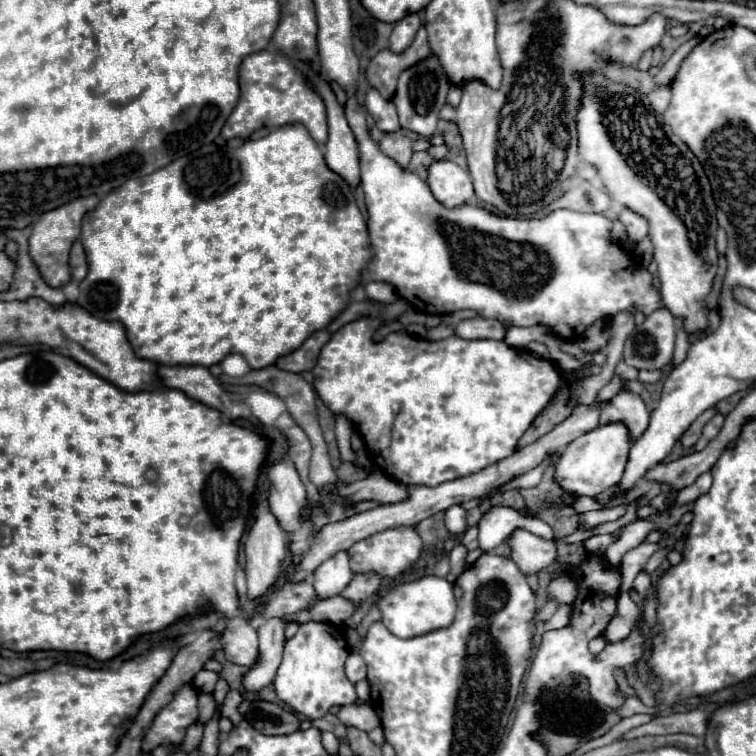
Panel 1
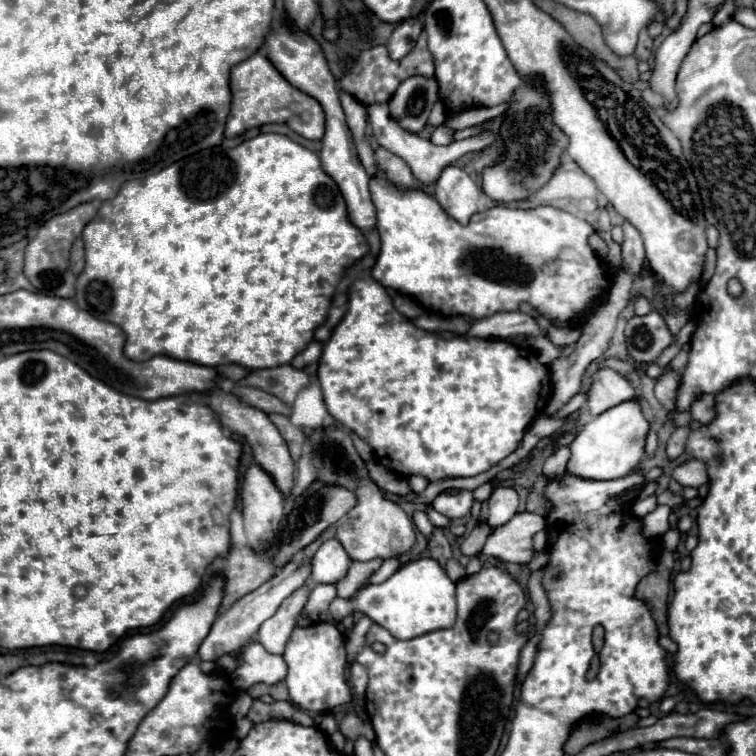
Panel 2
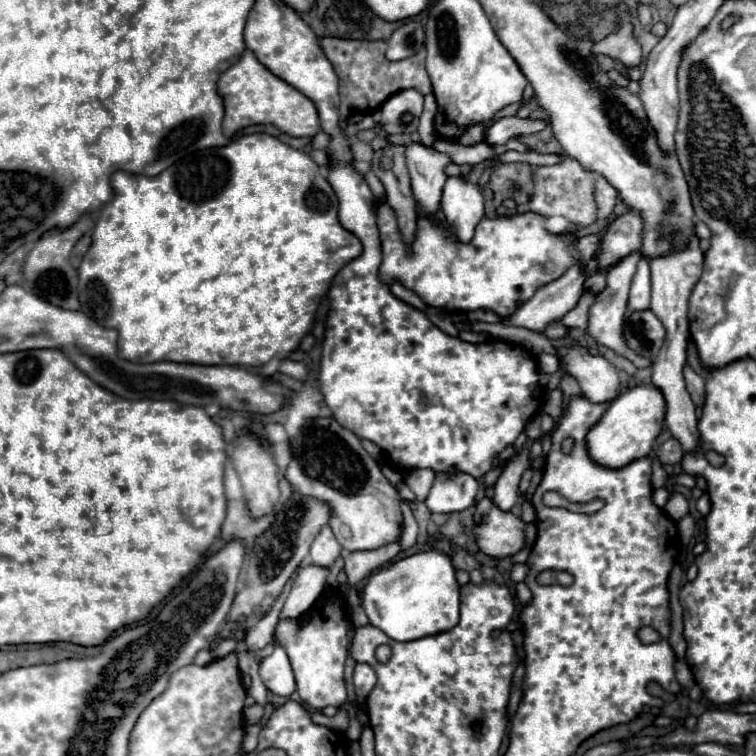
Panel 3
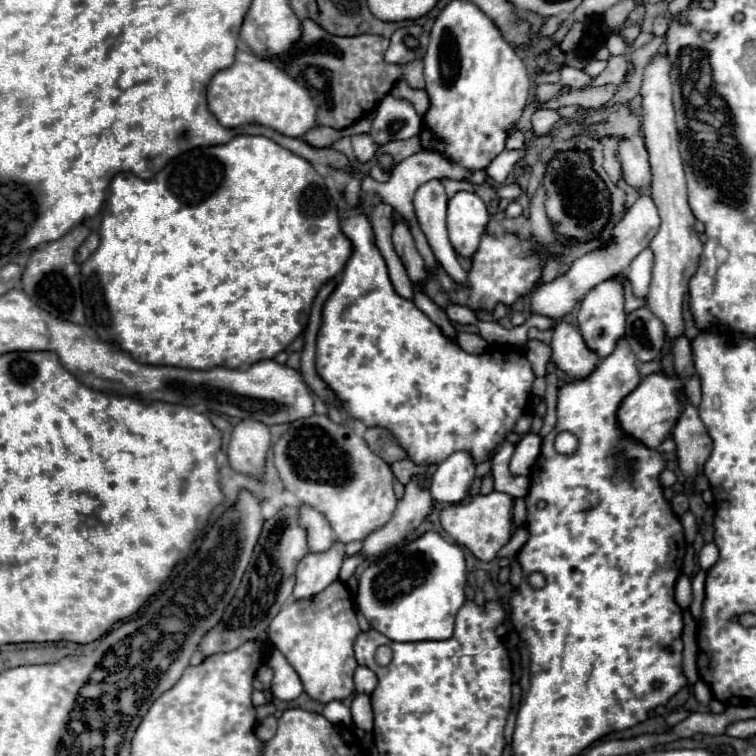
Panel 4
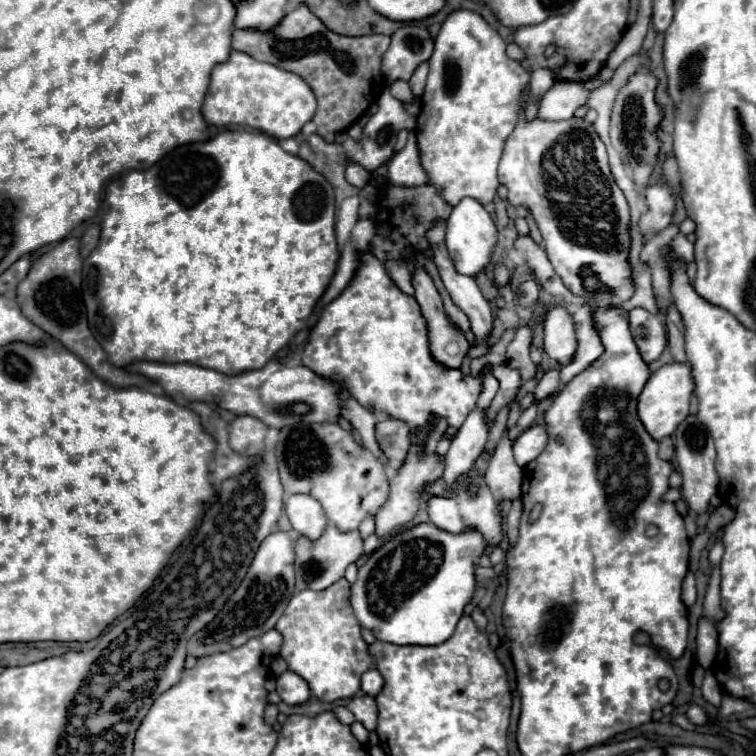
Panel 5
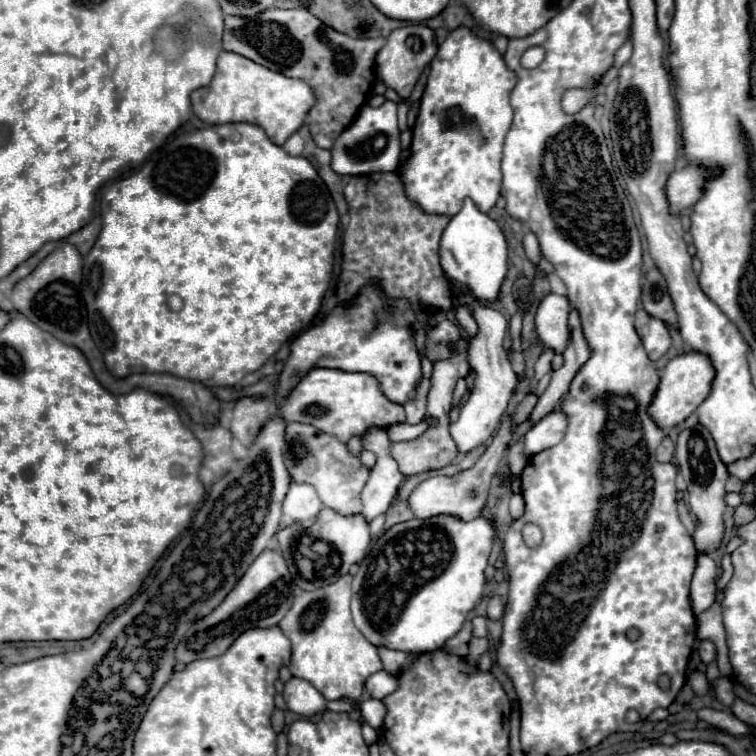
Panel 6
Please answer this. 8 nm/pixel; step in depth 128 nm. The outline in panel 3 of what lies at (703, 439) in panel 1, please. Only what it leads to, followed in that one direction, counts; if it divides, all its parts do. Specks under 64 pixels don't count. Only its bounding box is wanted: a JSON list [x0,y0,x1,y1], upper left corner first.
[684,364,704,406]

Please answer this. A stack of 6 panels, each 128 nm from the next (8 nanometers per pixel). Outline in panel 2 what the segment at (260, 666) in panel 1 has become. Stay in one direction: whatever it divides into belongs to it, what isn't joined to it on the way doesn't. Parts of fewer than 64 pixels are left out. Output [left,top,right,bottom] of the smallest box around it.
[258,586,308,654]

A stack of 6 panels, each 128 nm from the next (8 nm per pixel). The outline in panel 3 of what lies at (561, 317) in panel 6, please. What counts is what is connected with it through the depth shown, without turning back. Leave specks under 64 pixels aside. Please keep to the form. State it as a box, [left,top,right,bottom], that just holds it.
[560,344,622,402]

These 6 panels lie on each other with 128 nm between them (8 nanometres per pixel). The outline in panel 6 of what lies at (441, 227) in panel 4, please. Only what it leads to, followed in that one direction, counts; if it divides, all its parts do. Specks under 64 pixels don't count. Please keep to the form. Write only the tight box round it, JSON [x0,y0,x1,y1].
[450,288,518,452]

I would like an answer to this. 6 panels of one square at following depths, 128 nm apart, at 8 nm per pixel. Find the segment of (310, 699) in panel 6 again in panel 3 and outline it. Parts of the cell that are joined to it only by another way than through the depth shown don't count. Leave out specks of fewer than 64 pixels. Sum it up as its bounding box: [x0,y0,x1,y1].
[260,646,296,696]

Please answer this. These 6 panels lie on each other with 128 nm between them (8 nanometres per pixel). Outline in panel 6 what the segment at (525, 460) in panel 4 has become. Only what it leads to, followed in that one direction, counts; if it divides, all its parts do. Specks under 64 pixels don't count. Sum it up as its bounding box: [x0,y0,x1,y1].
[524,410,568,456]

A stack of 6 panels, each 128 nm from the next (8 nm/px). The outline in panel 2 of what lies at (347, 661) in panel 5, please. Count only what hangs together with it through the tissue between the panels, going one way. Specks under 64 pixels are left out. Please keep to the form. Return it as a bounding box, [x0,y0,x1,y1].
[284,622,352,712]

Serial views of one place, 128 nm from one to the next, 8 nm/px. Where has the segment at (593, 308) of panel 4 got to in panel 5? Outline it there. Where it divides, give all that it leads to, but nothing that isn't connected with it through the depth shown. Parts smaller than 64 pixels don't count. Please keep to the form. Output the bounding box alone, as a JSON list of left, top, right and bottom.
[560,304,604,386]

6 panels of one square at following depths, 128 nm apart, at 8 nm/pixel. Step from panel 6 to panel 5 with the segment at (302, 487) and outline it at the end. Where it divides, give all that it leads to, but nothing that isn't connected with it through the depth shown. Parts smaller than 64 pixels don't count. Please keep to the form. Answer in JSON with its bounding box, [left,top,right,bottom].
[286,494,328,540]

